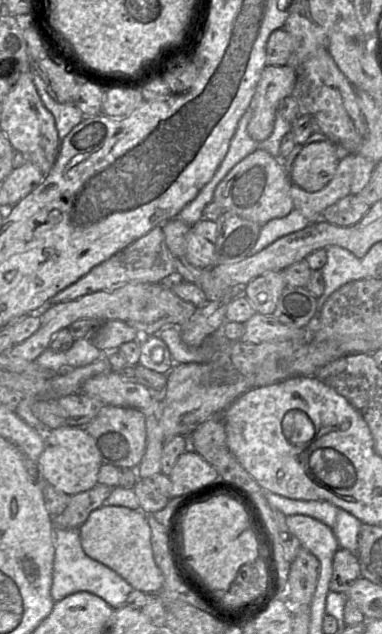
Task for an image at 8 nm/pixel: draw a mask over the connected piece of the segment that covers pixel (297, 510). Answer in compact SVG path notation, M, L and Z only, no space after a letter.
M265 491L268 503L286 517L306 515L331 528L339 548L345 548L359 558L358 533L362 522L347 511L326 501L302 501Z

